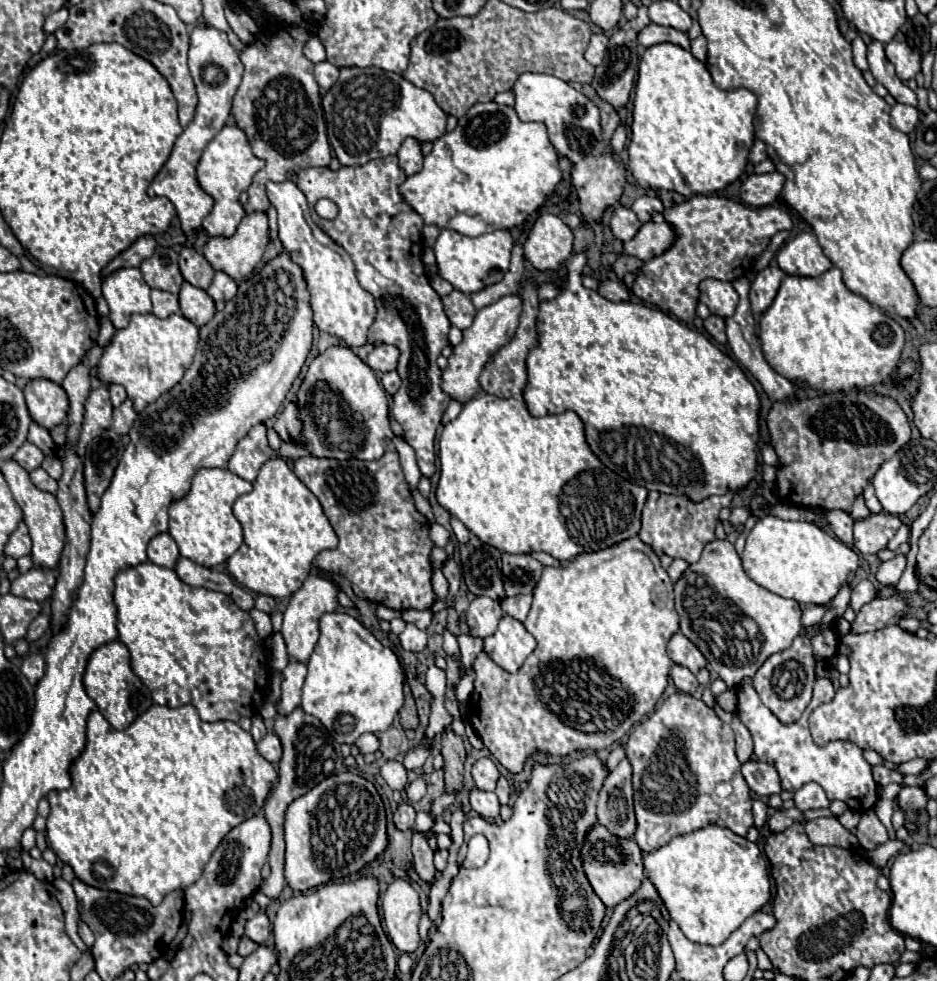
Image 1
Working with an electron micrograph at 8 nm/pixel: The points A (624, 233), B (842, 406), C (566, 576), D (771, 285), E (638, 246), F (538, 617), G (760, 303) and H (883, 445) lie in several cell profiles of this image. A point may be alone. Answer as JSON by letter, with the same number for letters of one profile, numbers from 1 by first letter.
{"A":1,"B":2,"C":3,"D":4,"E":5,"F":3,"G":4,"H":2}

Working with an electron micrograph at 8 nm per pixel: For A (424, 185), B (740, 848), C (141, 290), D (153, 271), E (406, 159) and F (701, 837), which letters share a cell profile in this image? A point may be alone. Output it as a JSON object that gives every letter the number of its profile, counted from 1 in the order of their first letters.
{"A":1,"B":2,"C":3,"D":4,"E":5,"F":2}

